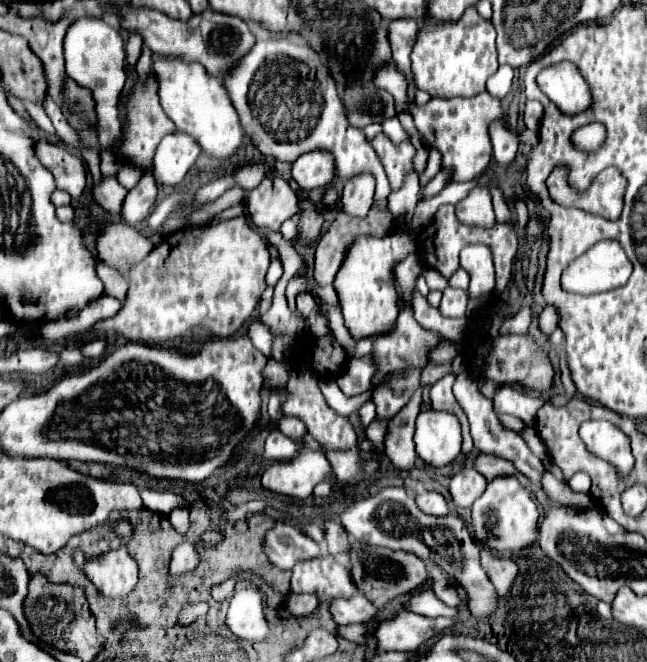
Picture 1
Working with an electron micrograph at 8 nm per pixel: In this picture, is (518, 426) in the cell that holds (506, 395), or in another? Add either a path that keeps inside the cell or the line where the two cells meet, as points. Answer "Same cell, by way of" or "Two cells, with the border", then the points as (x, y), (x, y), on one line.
Two cells, with the border (498, 415), (513, 415), (523, 420), (525, 424), (528, 424), (528, 427)

